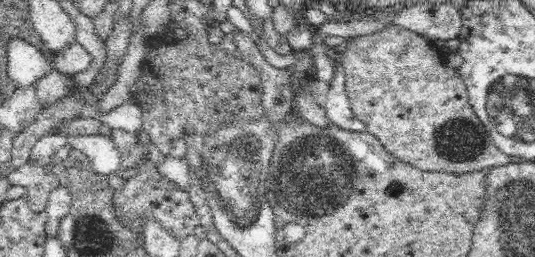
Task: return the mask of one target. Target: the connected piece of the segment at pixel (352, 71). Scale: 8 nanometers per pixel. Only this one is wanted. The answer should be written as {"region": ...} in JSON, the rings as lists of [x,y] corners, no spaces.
{"region":[[[392,23],[387,28],[383,28],[373,34],[357,36],[347,41],[345,51],[340,53],[336,60],[344,70],[344,86],[346,93],[349,95],[348,99],[351,103],[353,115],[361,120],[365,124],[365,130],[375,135],[384,148],[387,149],[387,152],[393,154],[395,157],[425,171],[451,172],[456,174],[461,172],[480,172],[485,167],[493,168],[499,165],[507,165],[507,163],[511,163],[512,159],[515,159],[515,157],[511,157],[499,150],[499,147],[497,147],[497,144],[489,135],[489,130],[477,117],[475,110],[471,108],[465,82],[459,77],[458,70],[447,65],[445,55],[439,49],[435,49],[430,40],[425,36]]]}

